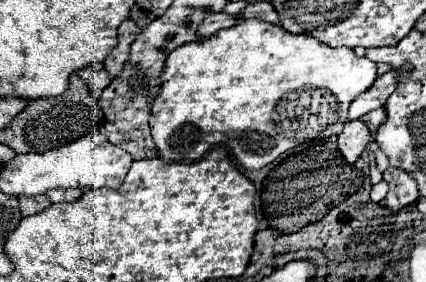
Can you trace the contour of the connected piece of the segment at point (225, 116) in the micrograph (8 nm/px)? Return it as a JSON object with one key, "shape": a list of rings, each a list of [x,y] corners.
{"shape":[[[239,20],[231,28],[219,30],[193,44],[185,44],[169,54],[161,72],[161,90],[151,106],[149,126],[159,158],[163,160],[195,162],[209,152],[211,146],[223,144],[243,168],[259,170],[293,148],[293,138],[277,130],[277,118],[273,116],[277,105],[285,102],[285,94],[293,94],[289,90],[329,90],[329,94],[337,98],[337,110],[347,114],[353,98],[371,88],[375,78],[377,64],[365,56],[355,56],[351,48],[331,48],[313,36],[289,34],[283,28],[269,30],[269,24],[261,20]]]}

